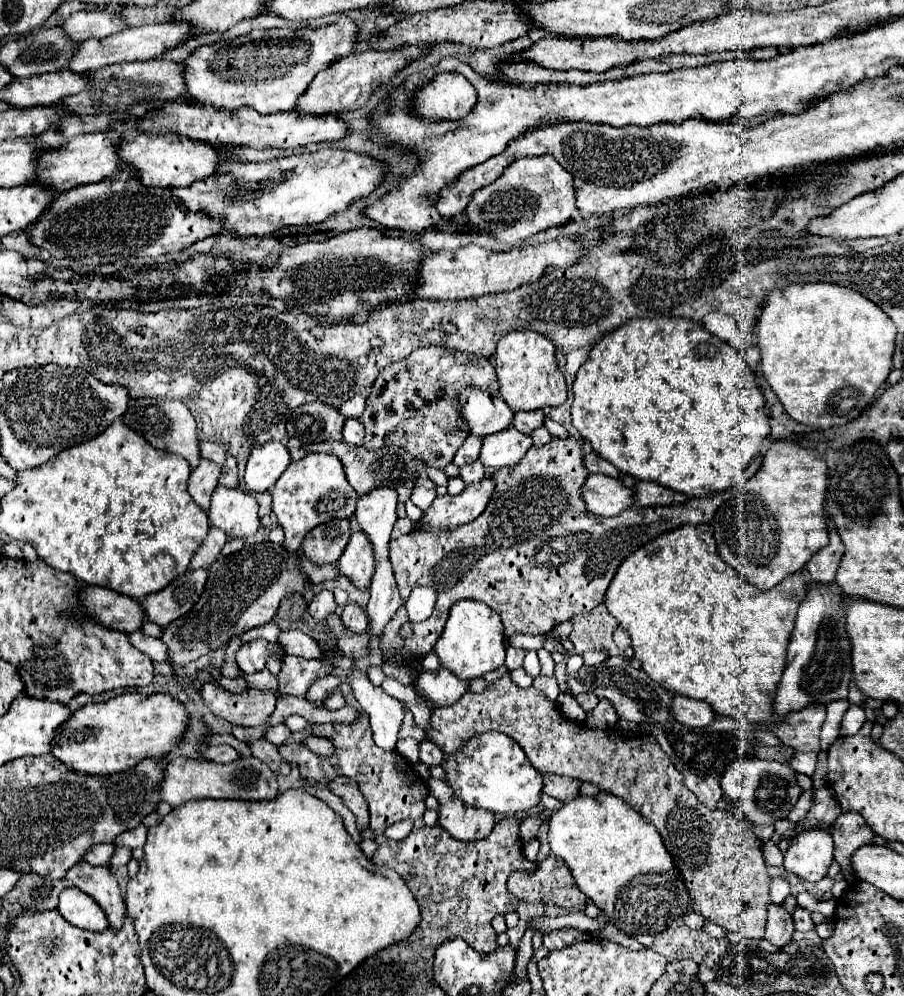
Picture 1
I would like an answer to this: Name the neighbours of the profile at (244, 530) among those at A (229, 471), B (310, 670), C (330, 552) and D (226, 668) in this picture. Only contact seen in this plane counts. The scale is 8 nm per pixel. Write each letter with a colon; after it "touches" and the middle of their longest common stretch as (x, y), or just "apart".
A: touches (227, 486)
B: apart
C: apart
D: apart

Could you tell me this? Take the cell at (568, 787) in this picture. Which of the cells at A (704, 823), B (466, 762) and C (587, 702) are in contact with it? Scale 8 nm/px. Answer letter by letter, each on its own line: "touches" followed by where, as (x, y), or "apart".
A: touches (561, 775)
B: touches (542, 783)
C: apart

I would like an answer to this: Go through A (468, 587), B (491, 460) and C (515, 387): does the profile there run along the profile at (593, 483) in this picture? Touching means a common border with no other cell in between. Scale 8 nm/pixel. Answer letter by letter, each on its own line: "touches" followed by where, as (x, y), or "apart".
A: touches (595, 512)
B: apart
C: apart

